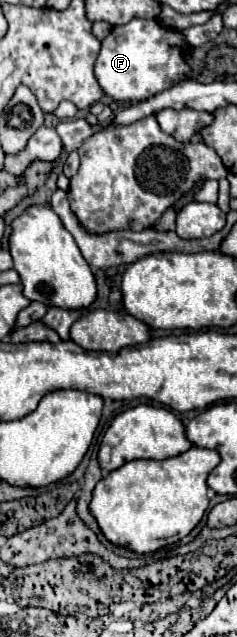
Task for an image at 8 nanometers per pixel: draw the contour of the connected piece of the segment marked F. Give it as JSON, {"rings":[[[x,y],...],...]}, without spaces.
{"rings":[[[134,18],[124,26],[114,26],[102,40],[94,74],[104,94],[116,102],[142,102],[186,78],[190,66],[186,64],[184,54],[188,50],[190,46],[176,30],[168,30],[156,20]]]}

